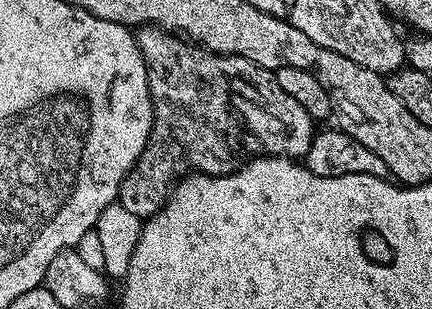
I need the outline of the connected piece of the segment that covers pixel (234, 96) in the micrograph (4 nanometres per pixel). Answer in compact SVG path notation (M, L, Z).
M163 27L140 28L137 40L145 59L153 123L145 147L119 188L117 202L130 214L142 219L153 216L166 201L167 194L173 188L172 183L192 171L212 175L234 173L240 162L252 156L251 133L259 140L263 148L260 150L264 154L306 158L311 140L317 132L316 122L305 111L305 107L293 99L293 95L285 95L285 91L281 91L281 83L277 83L272 70L232 53L212 53L210 49Z

